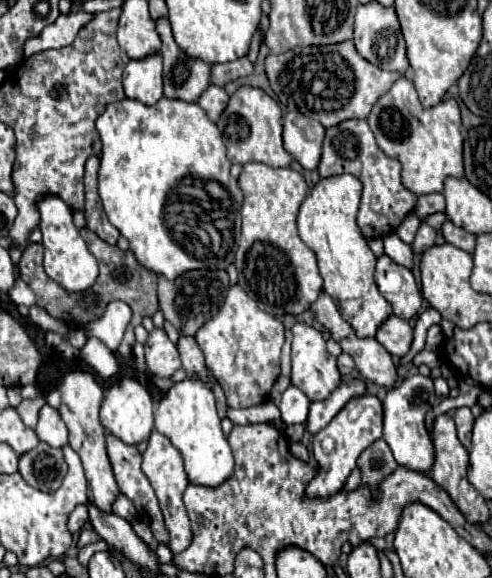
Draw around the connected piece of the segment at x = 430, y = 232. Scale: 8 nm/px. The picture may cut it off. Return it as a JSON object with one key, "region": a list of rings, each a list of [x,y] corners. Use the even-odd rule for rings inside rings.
{"region":[[[423,222],[421,228],[419,228],[419,232],[417,232],[417,236],[415,236],[415,240],[413,240],[413,252],[423,252],[425,248],[429,248],[435,244],[435,240],[435,230],[429,224]]]}

